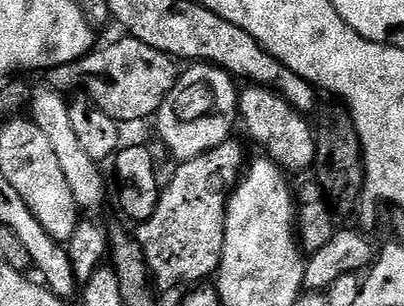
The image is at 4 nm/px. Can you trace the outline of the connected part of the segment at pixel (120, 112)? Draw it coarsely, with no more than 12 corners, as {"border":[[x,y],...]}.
{"border":[[129,34],[49,69],[123,125],[151,119],[179,61]]}

